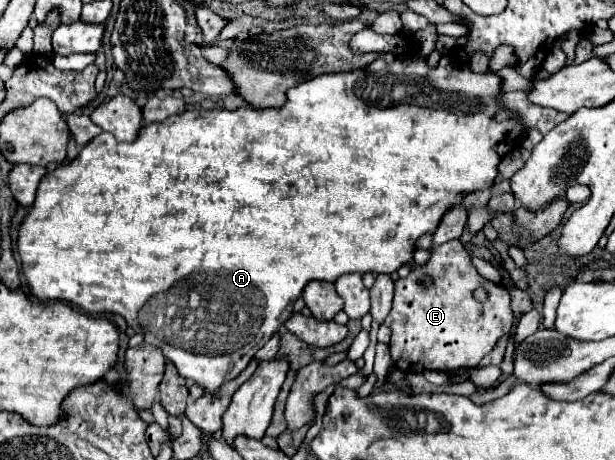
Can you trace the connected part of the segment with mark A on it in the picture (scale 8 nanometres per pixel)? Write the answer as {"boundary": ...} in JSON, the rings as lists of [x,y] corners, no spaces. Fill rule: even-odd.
{"boundary":[[[443,55],[435,69],[431,69],[421,57],[397,59],[391,65],[377,57],[365,69],[325,73],[303,81],[301,85],[287,91],[285,107],[279,109],[253,109],[247,105],[235,111],[191,109],[183,115],[167,117],[161,123],[145,125],[137,141],[133,143],[119,143],[109,133],[101,133],[83,147],[75,161],[71,161],[69,165],[59,165],[43,177],[37,189],[37,199],[19,229],[21,245],[17,241],[17,247],[21,251],[23,273],[31,285],[31,293],[39,301],[67,301],[87,313],[109,311],[125,317],[127,325],[133,327],[137,333],[143,333],[147,343],[163,349],[163,355],[173,361],[179,375],[183,375],[185,379],[193,379],[205,391],[217,391],[219,385],[235,379],[249,365],[263,341],[277,333],[279,323],[275,321],[283,315],[289,303],[295,303],[295,299],[303,293],[309,281],[335,283],[341,275],[355,271],[361,275],[391,275],[399,271],[403,265],[409,265],[413,261],[417,239],[427,233],[433,235],[443,215],[449,209],[461,205],[463,195],[483,191],[493,185],[499,173],[497,165],[517,147],[517,137],[521,141],[523,132],[521,121],[515,117],[507,121],[495,121],[495,113],[501,111],[501,105],[497,103],[497,97],[501,97],[501,93],[503,85],[499,75],[477,75],[469,69],[469,65],[459,63],[451,55]],[[507,139],[513,141],[513,145],[501,147]],[[179,289],[195,289],[191,293],[195,305],[185,305],[183,309],[179,309]],[[171,307],[177,307],[175,315],[169,315]],[[211,343],[219,343],[221,355],[207,355],[207,351],[211,351]]]}

